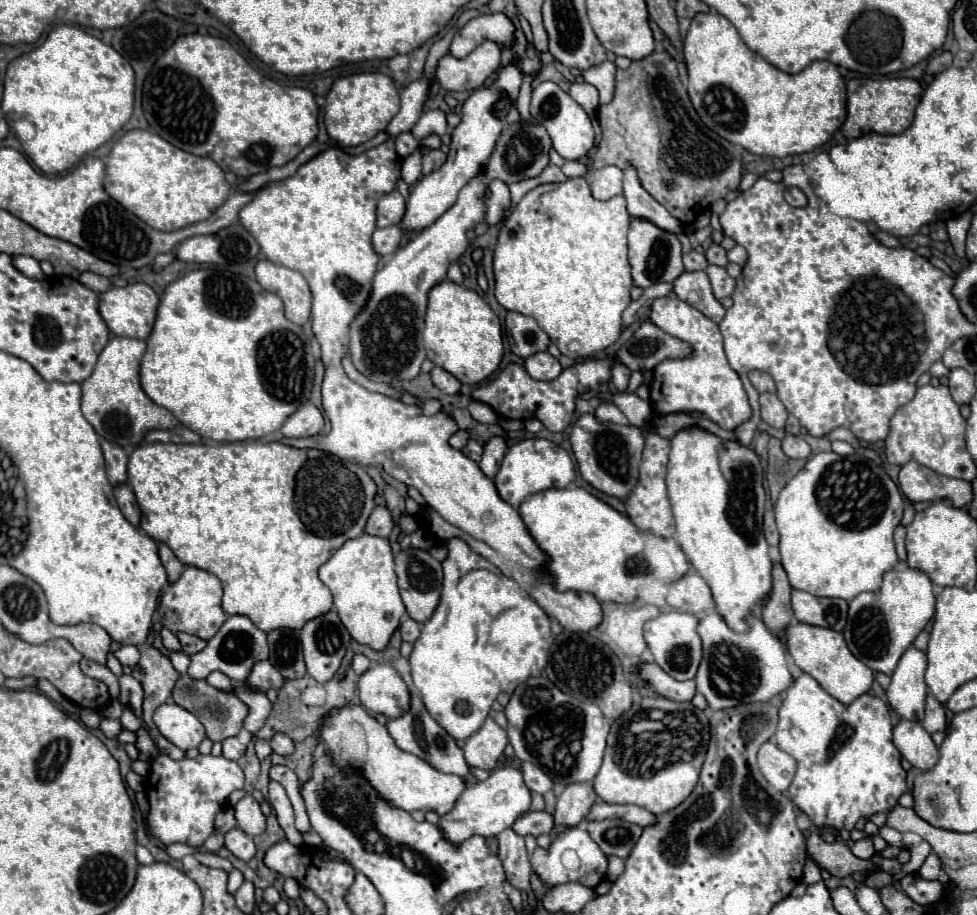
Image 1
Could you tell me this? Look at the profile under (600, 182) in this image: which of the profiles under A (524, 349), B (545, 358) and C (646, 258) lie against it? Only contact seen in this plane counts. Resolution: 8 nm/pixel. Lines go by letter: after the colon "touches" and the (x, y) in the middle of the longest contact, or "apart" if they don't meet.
A: apart
B: apart
C: apart

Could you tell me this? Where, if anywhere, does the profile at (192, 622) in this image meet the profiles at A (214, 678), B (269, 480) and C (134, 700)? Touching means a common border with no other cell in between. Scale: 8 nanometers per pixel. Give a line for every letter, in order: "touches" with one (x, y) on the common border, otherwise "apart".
A: apart
B: touches (217, 578)
C: apart

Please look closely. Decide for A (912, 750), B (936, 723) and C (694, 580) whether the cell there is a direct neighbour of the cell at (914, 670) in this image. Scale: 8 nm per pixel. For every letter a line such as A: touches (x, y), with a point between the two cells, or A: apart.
A: touches (910, 720)
B: touches (924, 706)
C: apart

